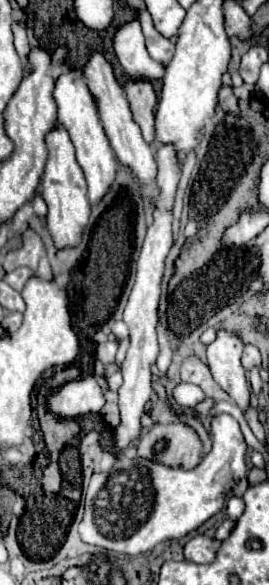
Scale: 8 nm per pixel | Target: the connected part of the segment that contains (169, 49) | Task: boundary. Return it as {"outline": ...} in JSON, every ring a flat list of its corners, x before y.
{"outline":[[141,19,141,27,143,27,143,35,145,35,145,39,147,39,147,51,149,51,149,55,151,55,157,63,167,65,167,63,171,61,171,57,175,55,175,45,173,45,167,37,159,35,159,33,155,31,155,27,153,27,151,21]]}

